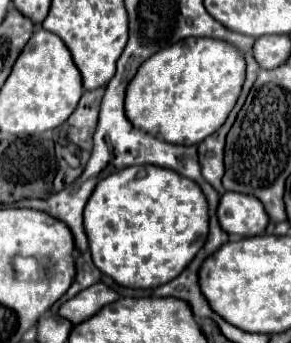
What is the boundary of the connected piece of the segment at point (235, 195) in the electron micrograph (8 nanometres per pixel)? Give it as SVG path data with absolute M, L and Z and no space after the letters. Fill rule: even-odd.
M225 192L221 196L217 216L225 232L241 236L259 236L269 224L269 214L263 204L255 196L239 192Z

